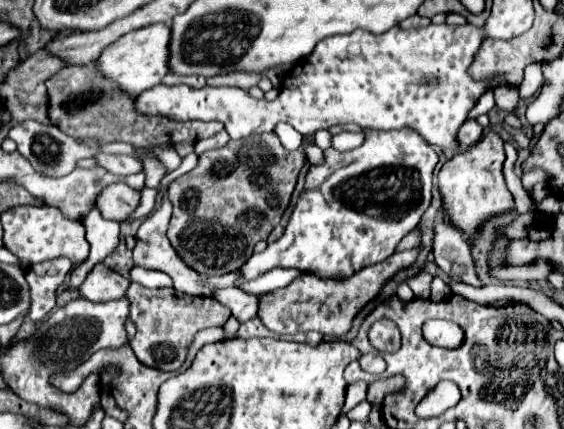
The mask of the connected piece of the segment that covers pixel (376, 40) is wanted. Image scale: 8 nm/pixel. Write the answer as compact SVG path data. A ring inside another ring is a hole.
M428 25L420 29L400 29L392 27L388 33L376 37L360 29L334 35L316 45L316 49L300 63L290 69L290 87L282 87L274 101L256 101L244 89L238 87L202 87L194 89L190 85L156 85L140 93L134 101L134 109L146 117L166 117L172 121L222 121L232 139L248 137L250 133L272 131L278 121L292 125L298 133L308 135L320 129L330 129L332 125L356 123L364 129L392 131L392 129L412 129L424 137L430 145L442 149L458 149L454 135L458 127L466 121L470 109L476 101L492 91L492 81L476 81L468 73L468 65L478 53L478 27L474 25Z

